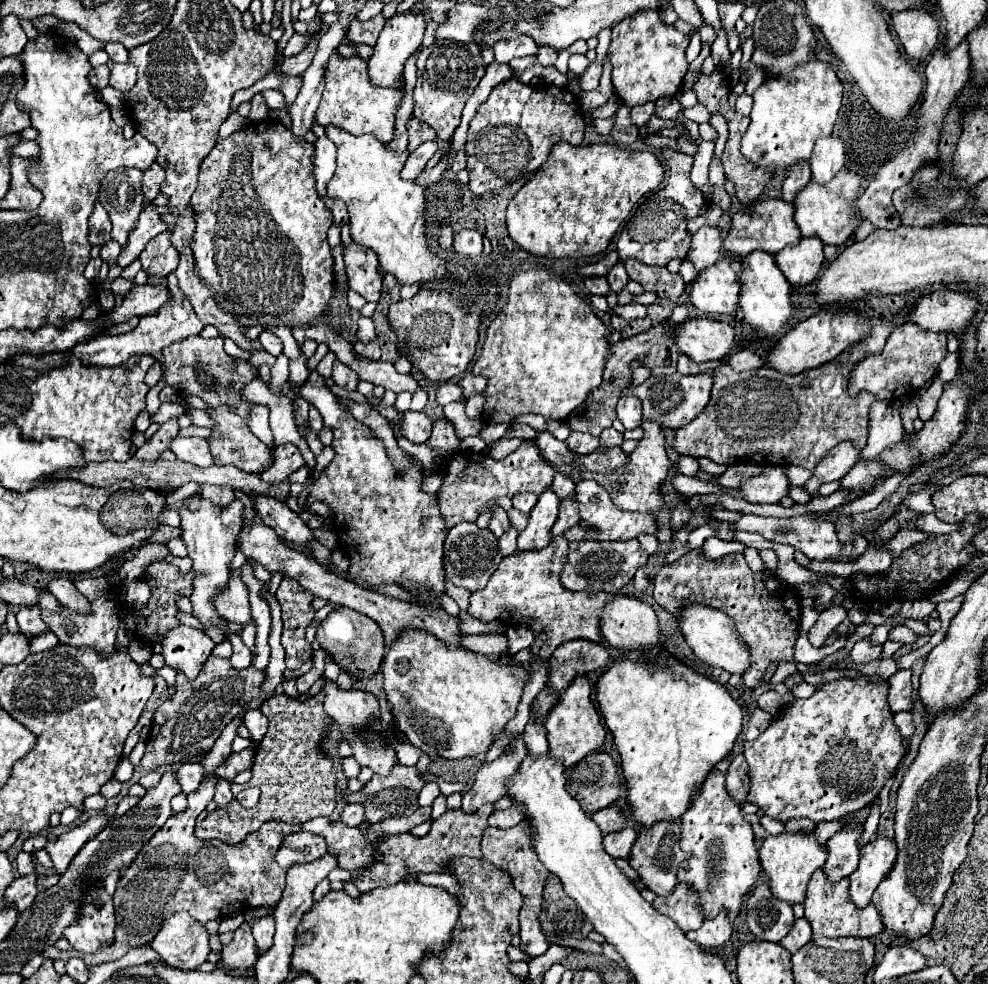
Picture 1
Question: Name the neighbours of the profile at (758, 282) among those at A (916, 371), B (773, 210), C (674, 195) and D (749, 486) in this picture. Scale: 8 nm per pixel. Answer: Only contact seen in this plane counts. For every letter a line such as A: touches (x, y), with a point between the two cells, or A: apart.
A: apart
B: touches (758, 249)
C: apart
D: apart

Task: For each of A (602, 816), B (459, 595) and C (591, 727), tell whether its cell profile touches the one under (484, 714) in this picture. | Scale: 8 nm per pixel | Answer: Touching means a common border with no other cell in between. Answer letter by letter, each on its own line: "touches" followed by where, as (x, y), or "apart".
A: apart
B: apart
C: apart

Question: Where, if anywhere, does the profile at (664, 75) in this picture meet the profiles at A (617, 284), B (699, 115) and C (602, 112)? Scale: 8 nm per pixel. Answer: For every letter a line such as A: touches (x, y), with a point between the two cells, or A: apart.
A: apart
B: apart
C: touches (618, 98)

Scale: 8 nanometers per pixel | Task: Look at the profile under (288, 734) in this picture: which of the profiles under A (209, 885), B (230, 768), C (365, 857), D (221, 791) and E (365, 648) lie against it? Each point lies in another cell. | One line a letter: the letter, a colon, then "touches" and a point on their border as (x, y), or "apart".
A: touches (246, 834)
B: touches (253, 758)
C: touches (314, 818)
D: touches (226, 804)
E: apart

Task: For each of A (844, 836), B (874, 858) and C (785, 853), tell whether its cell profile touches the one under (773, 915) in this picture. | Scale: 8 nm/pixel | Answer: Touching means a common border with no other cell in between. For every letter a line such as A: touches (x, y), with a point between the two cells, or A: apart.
A: apart
B: apart
C: touches (775, 897)

